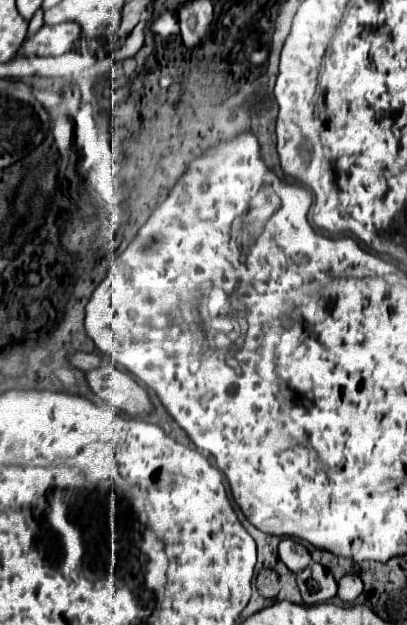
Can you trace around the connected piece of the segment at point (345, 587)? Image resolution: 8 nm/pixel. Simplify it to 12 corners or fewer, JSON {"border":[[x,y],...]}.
{"border":[[348,573],[338,581],[338,597],[354,601],[362,593],[362,579]]}

